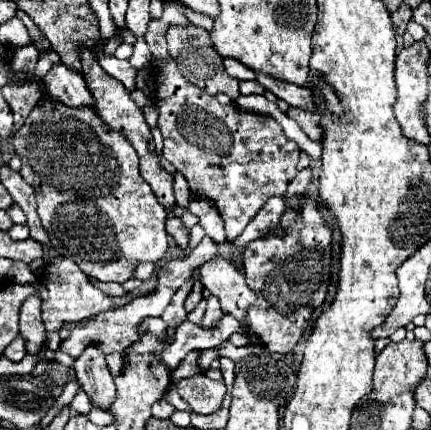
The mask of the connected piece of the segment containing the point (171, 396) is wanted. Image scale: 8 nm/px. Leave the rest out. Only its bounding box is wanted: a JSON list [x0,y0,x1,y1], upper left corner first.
[164,385,190,411]

